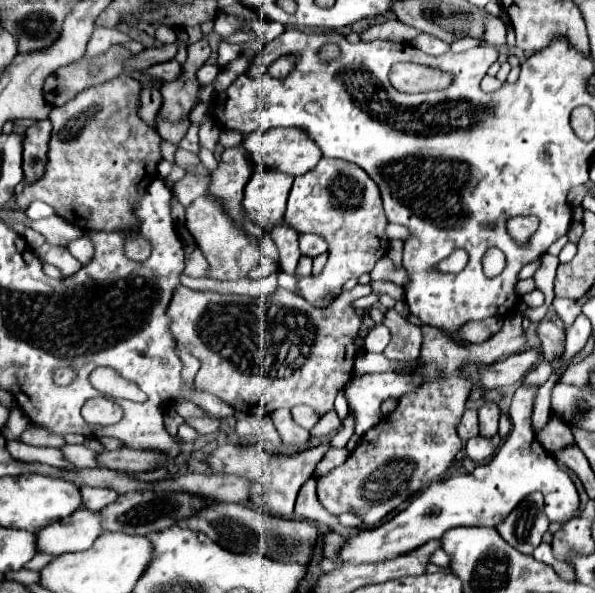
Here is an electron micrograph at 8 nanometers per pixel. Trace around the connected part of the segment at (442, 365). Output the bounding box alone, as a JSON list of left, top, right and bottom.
[317,312,527,528]

